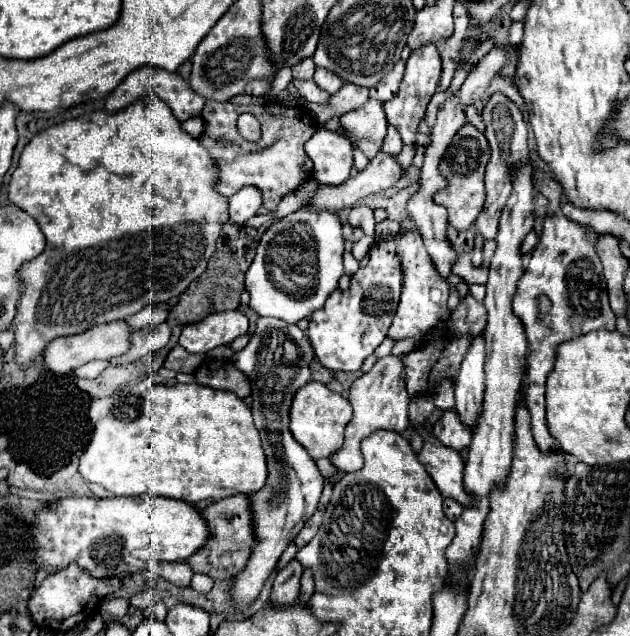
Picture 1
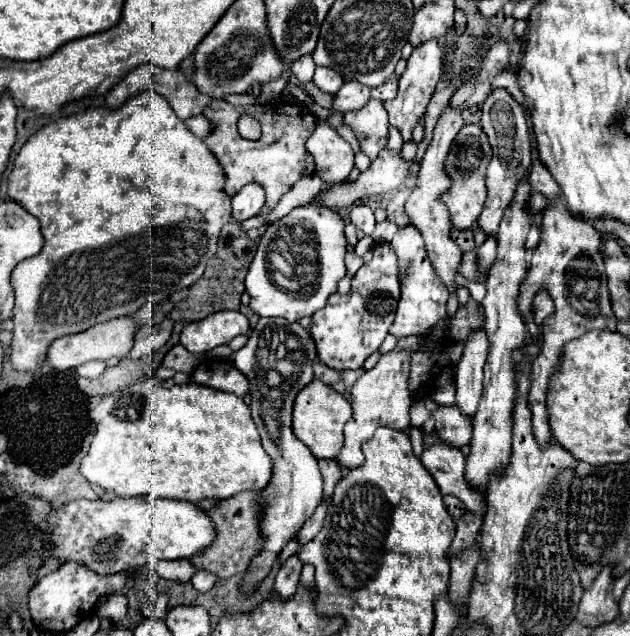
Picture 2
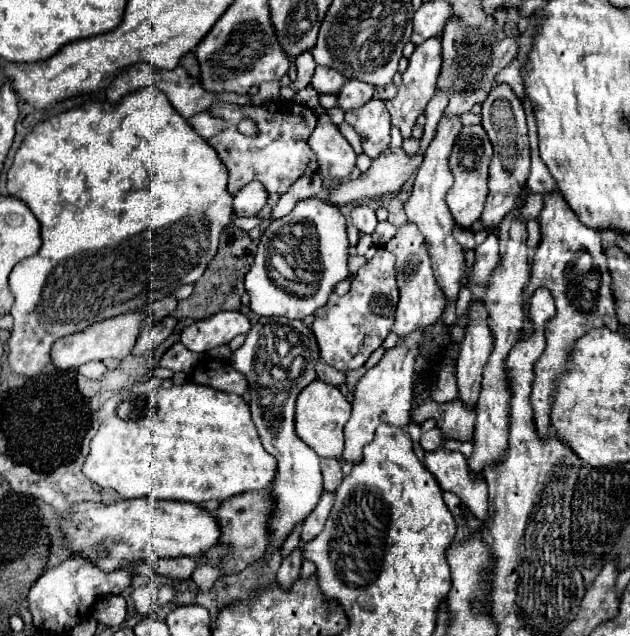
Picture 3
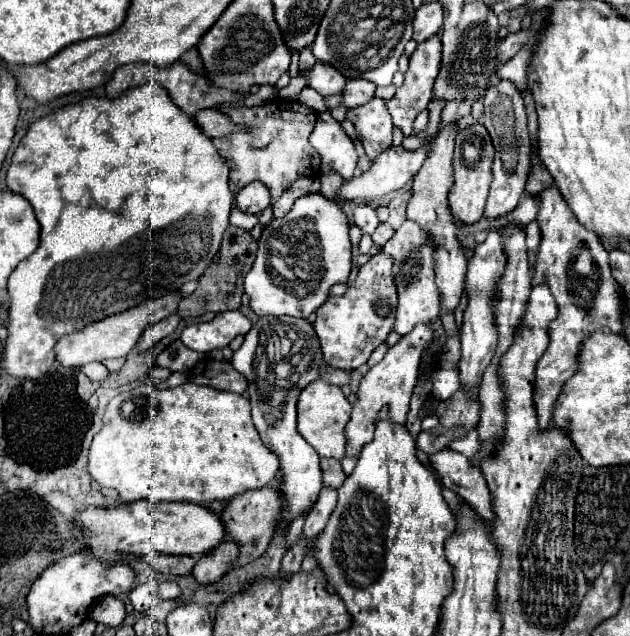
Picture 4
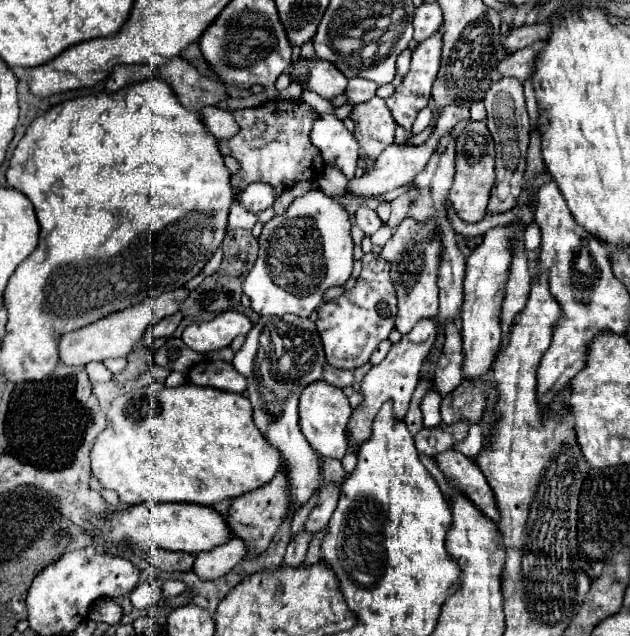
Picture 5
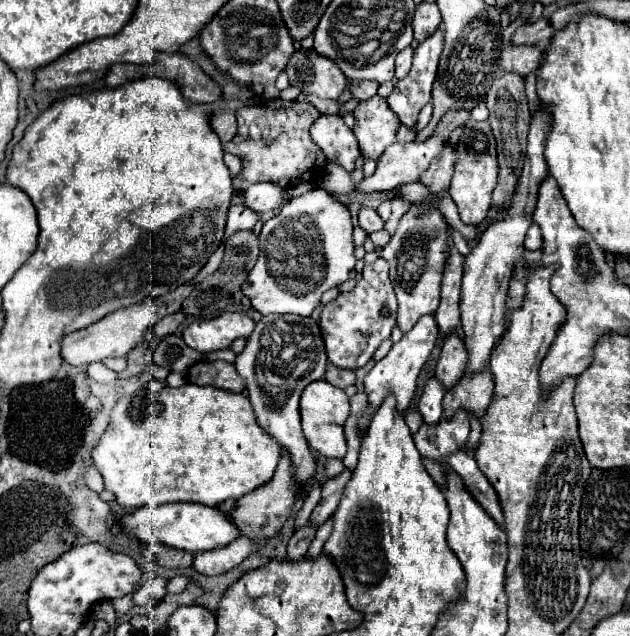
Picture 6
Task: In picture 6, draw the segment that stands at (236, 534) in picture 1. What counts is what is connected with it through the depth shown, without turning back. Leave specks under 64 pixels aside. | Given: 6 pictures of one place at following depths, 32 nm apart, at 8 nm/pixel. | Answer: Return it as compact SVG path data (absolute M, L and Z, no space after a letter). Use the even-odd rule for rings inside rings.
M282 452L274 478L268 484L256 488L256 492L248 492L236 500L236 506L230 512L230 522L238 526L242 536L250 538L254 544L258 544L258 550L262 550L268 544L268 540L282 528L286 518L292 514L294 504L296 504L296 488L294 488L292 462L288 460L288 454Z

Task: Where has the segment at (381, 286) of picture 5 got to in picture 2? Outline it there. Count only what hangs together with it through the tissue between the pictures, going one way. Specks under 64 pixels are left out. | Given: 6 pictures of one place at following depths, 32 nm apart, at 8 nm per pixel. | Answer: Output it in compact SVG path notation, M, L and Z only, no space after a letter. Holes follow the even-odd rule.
M376 244L372 260L364 264L352 278L352 292L348 296L332 294L322 310L312 316L308 328L314 338L316 352L322 364L334 370L358 370L364 360L384 342L388 328L394 322L396 304L400 298L398 260L390 244Z

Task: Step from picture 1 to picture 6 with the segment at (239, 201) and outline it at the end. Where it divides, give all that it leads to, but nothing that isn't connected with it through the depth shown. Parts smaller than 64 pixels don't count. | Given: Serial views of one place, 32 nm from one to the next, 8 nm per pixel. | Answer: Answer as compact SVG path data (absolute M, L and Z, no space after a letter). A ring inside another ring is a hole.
M254 184L248 190L244 190L244 206L248 206L254 212L266 212L266 210L276 210L282 204L284 190L276 188L276 184Z

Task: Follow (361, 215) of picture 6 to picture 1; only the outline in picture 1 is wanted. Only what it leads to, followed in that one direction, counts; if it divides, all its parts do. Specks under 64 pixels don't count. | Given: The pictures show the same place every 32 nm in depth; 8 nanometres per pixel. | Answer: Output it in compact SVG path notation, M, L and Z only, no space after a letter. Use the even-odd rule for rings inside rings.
M354 206L348 216L348 224L354 228L362 228L366 236L374 236L374 212L368 206Z

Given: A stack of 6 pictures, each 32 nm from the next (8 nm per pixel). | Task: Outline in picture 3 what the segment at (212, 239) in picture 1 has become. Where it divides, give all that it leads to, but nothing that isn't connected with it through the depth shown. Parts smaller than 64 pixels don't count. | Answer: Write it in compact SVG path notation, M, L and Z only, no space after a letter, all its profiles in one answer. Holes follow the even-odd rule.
M156 88L136 90L136 94L122 98L122 102L114 106L110 106L108 102L90 102L84 108L58 114L38 124L32 130L32 134L26 136L8 172L8 196L22 200L32 210L32 214L38 218L42 226L42 240L44 240L38 254L18 262L10 274L10 288L16 298L12 306L14 328L8 340L8 350L10 350L8 362L12 372L26 374L32 378L50 364L50 348L58 338L80 332L90 324L138 310L144 304L162 300L164 296L170 296L184 284L194 284L204 274L208 262L214 258L218 250L218 238L224 226L232 222L232 196L226 190L226 180L228 180L228 172L224 172L224 164L220 164L220 158L216 156L216 152L212 152L212 146L208 146L208 142L204 142L188 126L188 122L168 104L168 98L162 92L156 92Z

